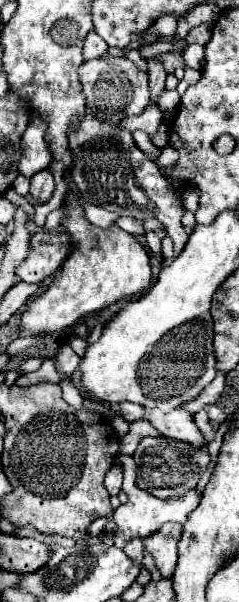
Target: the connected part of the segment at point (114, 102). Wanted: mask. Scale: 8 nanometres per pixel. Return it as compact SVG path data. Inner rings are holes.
M104 54L100 58L86 60L80 66L78 76L80 76L82 92L86 96L88 114L98 116L98 120L118 124L126 116L136 116L140 112L144 112L144 108L150 102L148 74L138 70L134 66L134 62L130 62L128 58L112 58L112 56Z

